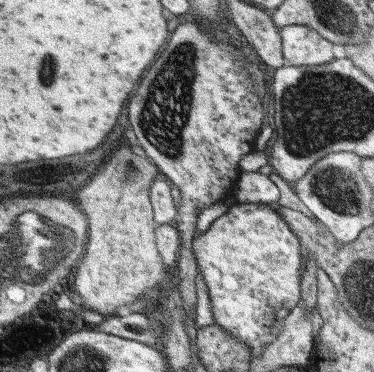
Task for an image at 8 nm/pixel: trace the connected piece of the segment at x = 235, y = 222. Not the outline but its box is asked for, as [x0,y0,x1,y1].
[193,203,301,356]

